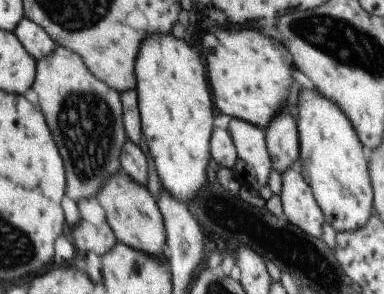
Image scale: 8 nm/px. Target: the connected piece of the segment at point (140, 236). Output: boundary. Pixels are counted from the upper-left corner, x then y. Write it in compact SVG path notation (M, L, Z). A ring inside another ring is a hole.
M117 173L117 175L113 175L113 179L109 179L103 185L103 189L99 191L96 198L105 208L107 223L111 224L119 240L135 249L161 256L169 261L169 257L166 255L165 217L161 215L157 199L153 197L153 193L145 185L139 185L139 183L131 181L131 177L125 175L125 173Z

